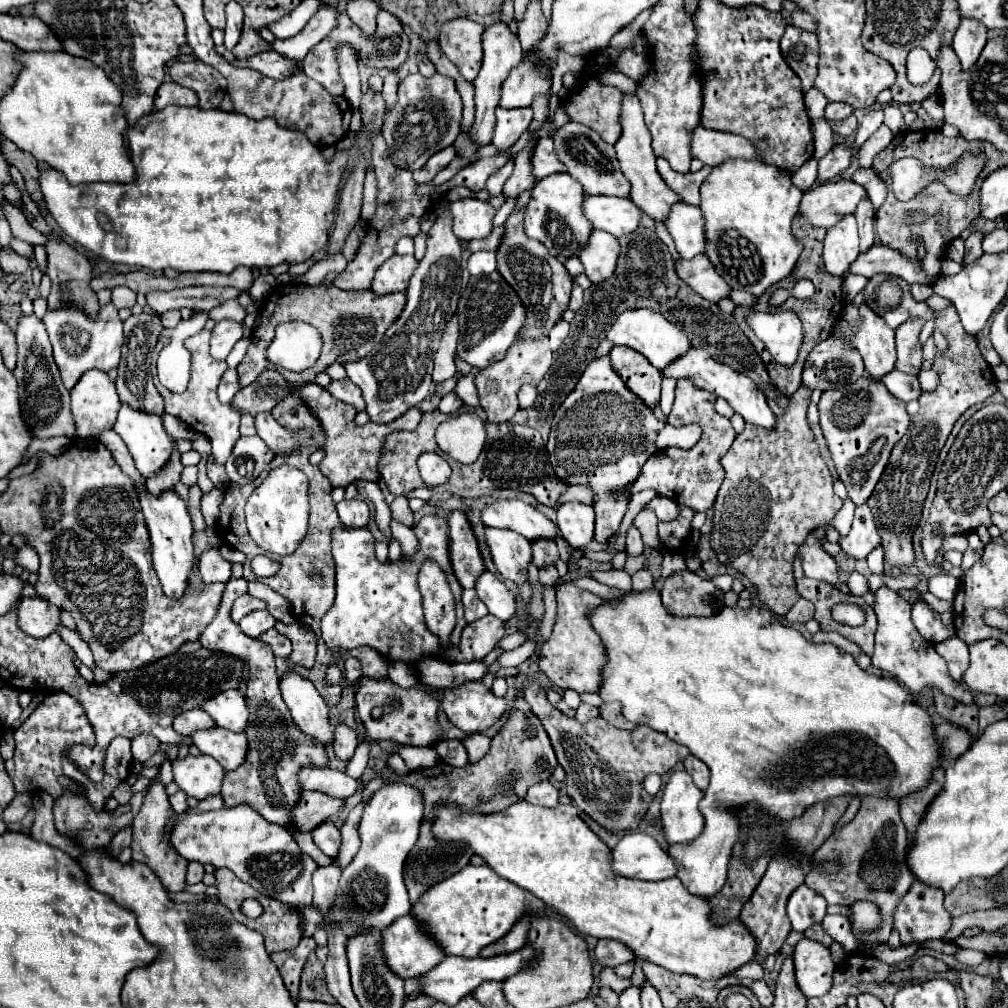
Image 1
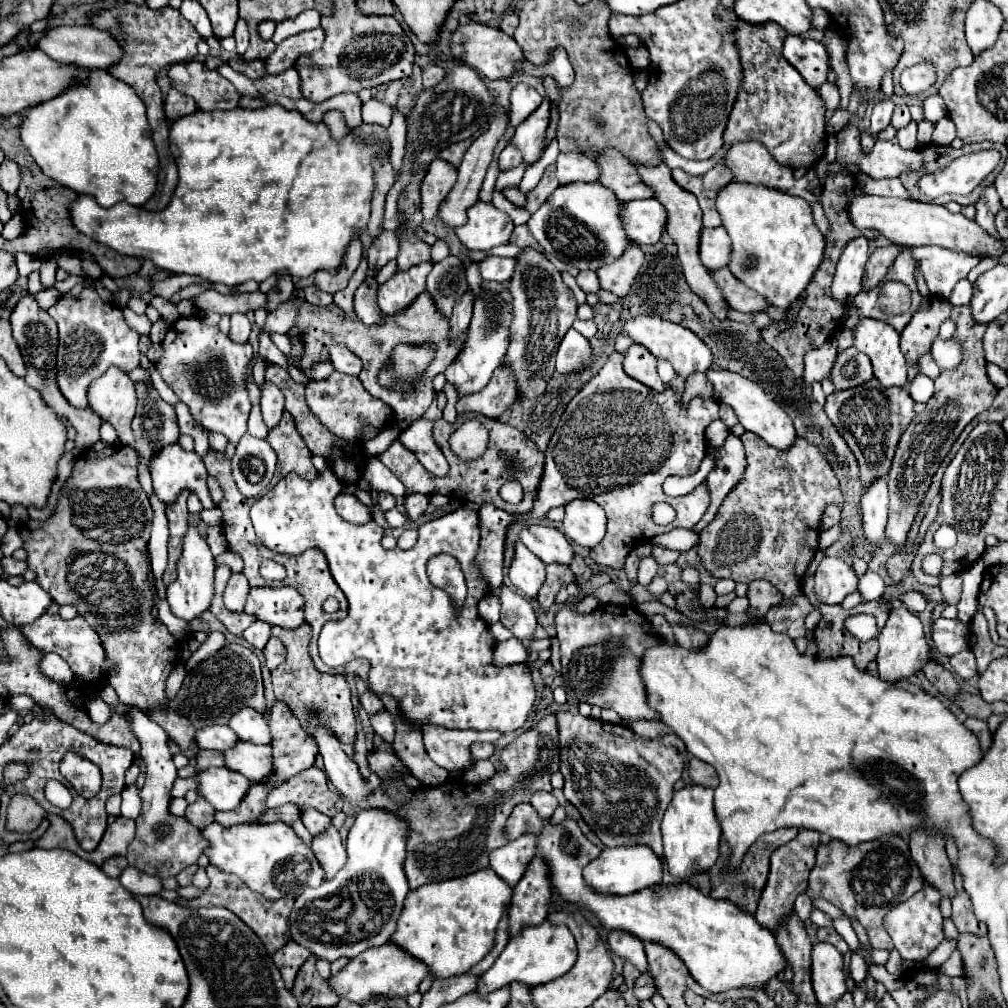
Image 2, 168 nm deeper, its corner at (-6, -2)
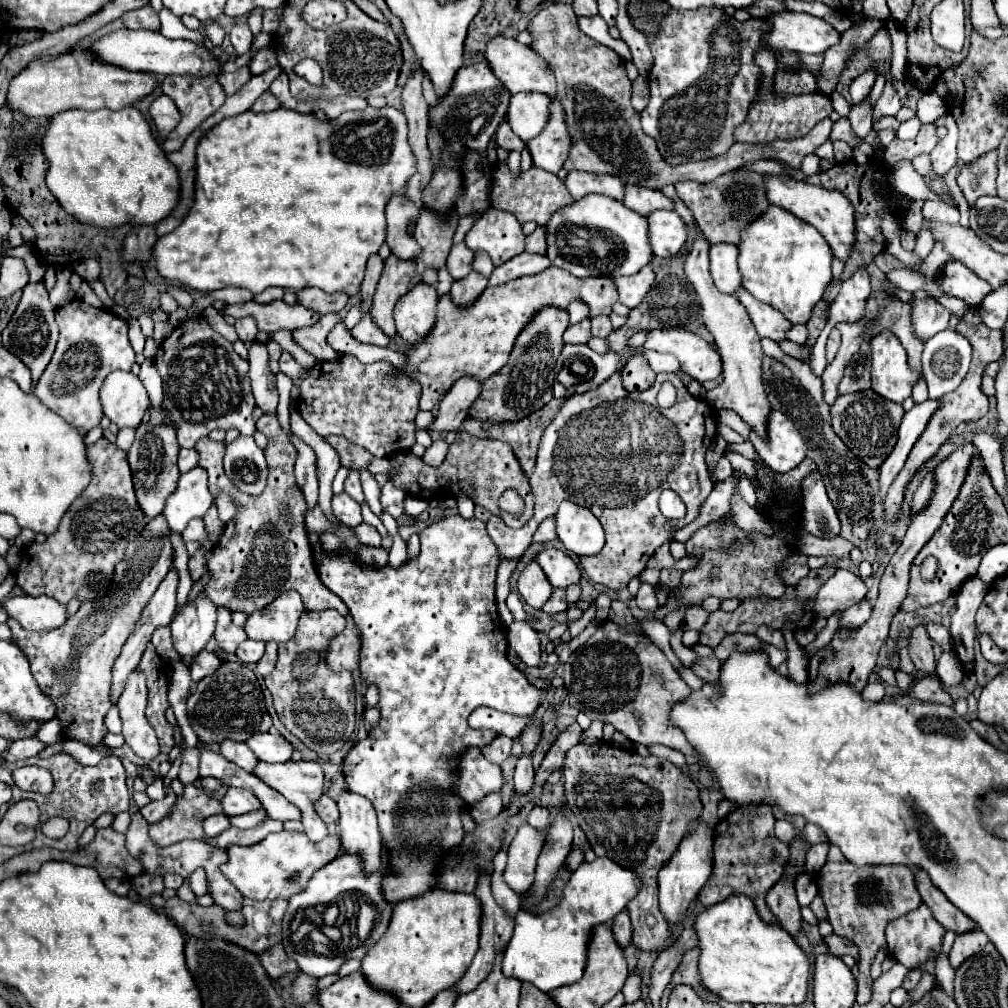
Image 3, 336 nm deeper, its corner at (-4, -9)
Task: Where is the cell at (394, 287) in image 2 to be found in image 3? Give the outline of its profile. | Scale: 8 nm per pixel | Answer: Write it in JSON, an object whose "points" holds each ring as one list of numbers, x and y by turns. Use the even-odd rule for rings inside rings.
{"points":[[427,283,417,285,403,299,399,299,395,305,395,325,397,335,407,345,413,347,431,333,431,327,435,325,437,301,437,291]]}

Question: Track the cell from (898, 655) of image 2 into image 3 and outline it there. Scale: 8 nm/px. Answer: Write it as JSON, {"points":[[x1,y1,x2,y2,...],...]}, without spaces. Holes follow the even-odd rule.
{"points":[[875,681,875,683,869,683,869,685,863,689,861,695,863,695,863,699,867,699,867,701,881,701,883,695,885,695,885,687,883,687,883,683]]}

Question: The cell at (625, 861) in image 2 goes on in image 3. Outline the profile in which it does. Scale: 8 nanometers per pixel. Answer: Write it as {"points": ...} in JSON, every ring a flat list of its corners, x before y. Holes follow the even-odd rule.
{"points":[[597,857,591,863,583,861,577,867,577,871,571,875,571,879,567,881,567,885,563,889,563,899,557,907,553,907,551,911,539,913,539,915,529,913,529,911,517,911,515,931,513,931,513,937,511,937,511,941,505,949,505,955,503,955,503,973,507,977,515,977,519,981,533,983,535,987,539,987,545,993,551,991,551,989,579,981,583,977,583,971,585,971,585,965,587,965,587,949,589,949,593,929,599,923,611,921,619,911,623,911,627,907,627,903,637,893,639,893,639,879,635,877,633,871,623,869,621,865,613,863,607,857]]}

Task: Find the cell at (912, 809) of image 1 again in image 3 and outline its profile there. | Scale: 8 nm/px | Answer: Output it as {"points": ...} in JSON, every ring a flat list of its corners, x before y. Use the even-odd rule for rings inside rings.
{"points":[[917,869,917,889,923,897,923,903,931,909,933,917,947,929,957,935,963,935,965,931,973,931,975,923,959,911,931,881,929,875,923,873,923,869]]}

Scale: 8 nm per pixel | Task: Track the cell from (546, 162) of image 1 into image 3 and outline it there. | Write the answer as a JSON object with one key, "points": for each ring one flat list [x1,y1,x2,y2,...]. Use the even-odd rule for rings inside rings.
{"points":[[569,171,565,185,575,199,583,199,589,193,601,193,623,201,623,183,611,175,585,173,585,171]]}

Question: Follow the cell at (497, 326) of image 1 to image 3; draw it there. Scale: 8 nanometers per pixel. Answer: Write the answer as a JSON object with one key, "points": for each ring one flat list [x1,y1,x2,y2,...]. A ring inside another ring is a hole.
{"points":[[459,379,451,387,451,391,441,399,439,411,433,419,433,423,427,427,429,431,457,431,461,423,467,419,469,407,477,399,481,391,481,383,477,379]]}

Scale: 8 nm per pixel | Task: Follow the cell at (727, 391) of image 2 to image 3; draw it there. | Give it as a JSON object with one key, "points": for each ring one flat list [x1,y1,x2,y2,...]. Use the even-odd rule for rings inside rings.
{"points":[[773,411,769,415,767,435,767,441,763,441,751,431,749,439,771,471,787,473,807,457,807,443,783,413]]}

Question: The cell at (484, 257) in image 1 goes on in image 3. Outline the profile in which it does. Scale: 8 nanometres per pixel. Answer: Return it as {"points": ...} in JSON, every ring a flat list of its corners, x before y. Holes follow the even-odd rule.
{"points":[[521,253,513,257,511,261,495,267,495,271,489,277,489,285,503,285,509,283,517,277,523,275,535,275,539,271,545,271,551,265,547,255,537,255,537,253]]}

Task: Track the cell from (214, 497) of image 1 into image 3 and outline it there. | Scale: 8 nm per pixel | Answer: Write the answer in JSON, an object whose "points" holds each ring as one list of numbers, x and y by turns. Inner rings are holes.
{"points":[[201,467,181,475,179,487,167,499,163,515,169,521,171,531,183,533,191,519,203,519,213,505,213,495,207,487,207,473]]}

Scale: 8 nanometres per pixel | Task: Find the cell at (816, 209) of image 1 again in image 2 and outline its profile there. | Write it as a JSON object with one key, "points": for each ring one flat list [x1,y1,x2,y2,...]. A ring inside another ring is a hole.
{"points":[[859,194,849,200,847,206,849,220,855,228,877,230,893,244,903,246,925,246,935,244,943,248,951,248,957,252,965,252,971,256,999,256,1003,254,1001,240,987,236,973,220,967,220,963,214,951,214,945,206,933,202,915,202,915,200,901,200,901,198,883,198,871,194]]}

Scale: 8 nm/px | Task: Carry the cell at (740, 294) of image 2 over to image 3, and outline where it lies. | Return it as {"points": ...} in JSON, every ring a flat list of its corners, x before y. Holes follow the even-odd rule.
{"points":[[739,289,735,297,745,305,759,337,773,339,775,343,781,343,787,339,787,331,791,329,791,323,777,309,773,309,767,303,761,303,759,299,755,299,745,289]]}

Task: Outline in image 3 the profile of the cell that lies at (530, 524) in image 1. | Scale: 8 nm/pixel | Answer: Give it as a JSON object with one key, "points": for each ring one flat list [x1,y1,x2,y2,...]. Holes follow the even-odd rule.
{"points":[[545,549,535,559,545,571,549,583,555,589,567,589,569,585,579,583,581,571,579,565,561,549]]}

